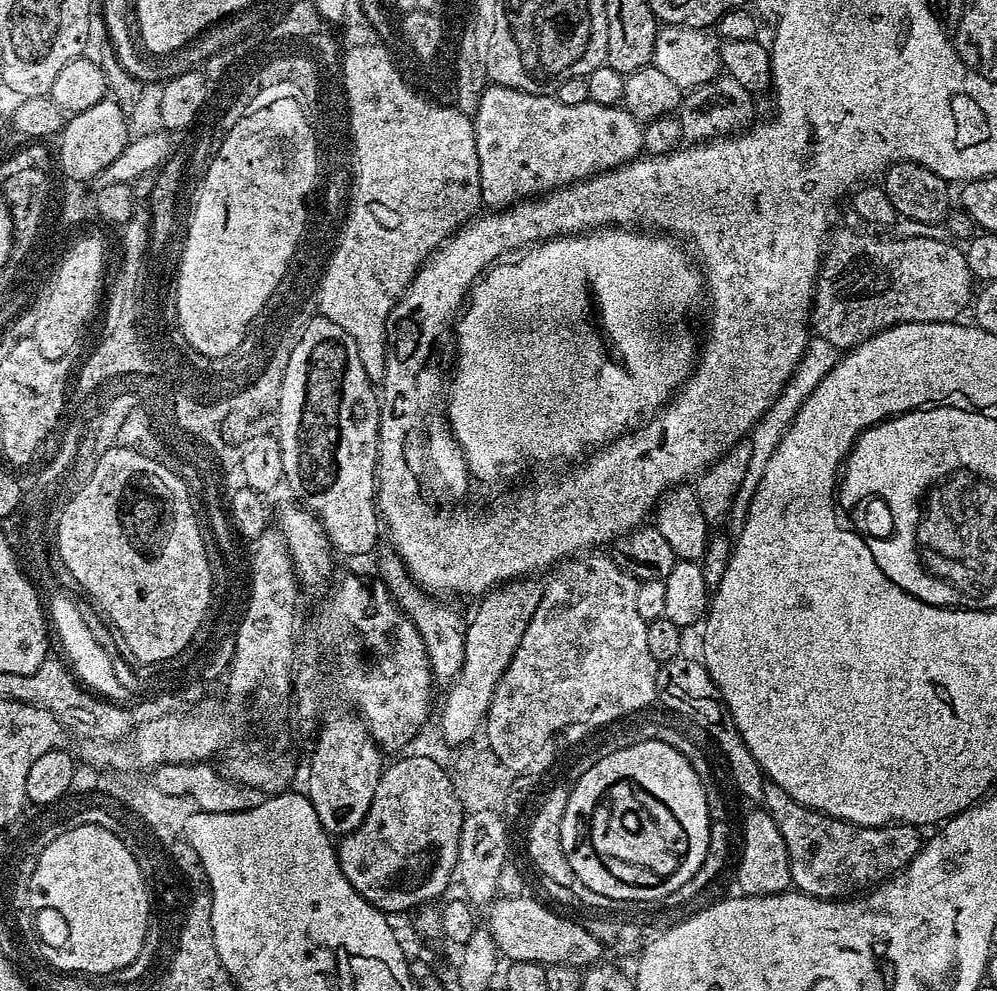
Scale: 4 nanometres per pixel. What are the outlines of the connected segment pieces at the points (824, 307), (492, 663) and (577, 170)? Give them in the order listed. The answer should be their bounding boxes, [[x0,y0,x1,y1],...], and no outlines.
[[810,232,974,350],[442,578,541,744],[474,84,644,210]]

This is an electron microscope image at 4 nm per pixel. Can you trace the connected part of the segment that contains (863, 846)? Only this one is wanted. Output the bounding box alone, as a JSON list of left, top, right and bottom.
[762,782,922,900]

